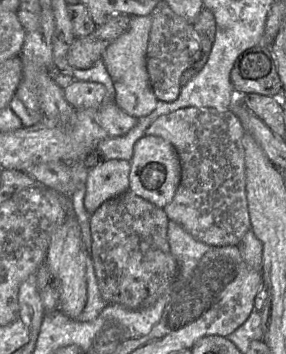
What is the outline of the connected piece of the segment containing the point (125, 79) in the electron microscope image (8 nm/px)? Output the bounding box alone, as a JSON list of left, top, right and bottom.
[102,16,158,119]

